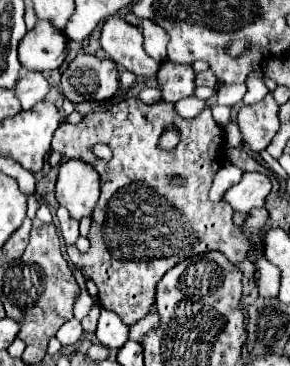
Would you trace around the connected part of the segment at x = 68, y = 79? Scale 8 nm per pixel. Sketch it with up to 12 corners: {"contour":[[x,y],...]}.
{"contour":[[79,53],[63,71],[73,103],[109,101],[117,65],[101,53]]}

